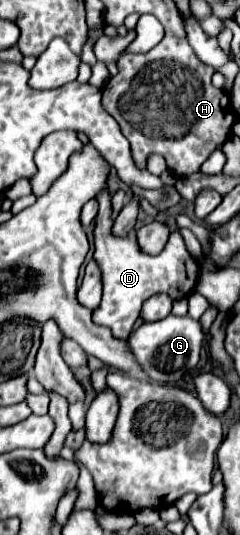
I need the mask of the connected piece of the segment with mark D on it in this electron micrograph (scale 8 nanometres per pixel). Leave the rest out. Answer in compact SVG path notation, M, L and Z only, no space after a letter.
M102 190L96 196L96 200L100 202L100 210L98 210L96 228L94 228L94 246L96 246L94 260L98 262L98 266L102 266L104 294L98 310L92 312L92 322L100 326L108 326L116 338L128 340L128 336L132 334L132 326L140 316L140 308L144 300L154 294L168 294L172 300L188 298L196 290L200 266L186 250L184 238L178 230L170 232L170 238L162 248L162 252L154 256L140 250L136 232L130 232L128 236L114 236L110 194Z

